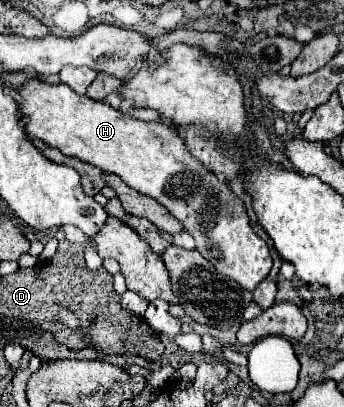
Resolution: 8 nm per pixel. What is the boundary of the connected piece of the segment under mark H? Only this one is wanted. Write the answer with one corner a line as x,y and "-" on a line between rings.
28,79
24,87
18,87
18,107
22,119
26,119
26,133
32,139
42,139
46,145
56,147
64,155
78,157
90,165
100,167
106,173
116,173
122,177
124,183
132,185
138,193
144,193
152,199
156,199
160,205
164,205
182,225
184,229
196,239
196,249
214,263
214,267
236,281
240,287
254,291
260,281
264,281
272,269
272,257
268,251
266,241
262,241
252,229
250,221
244,209
244,203
230,191
228,183
218,177
216,173
210,173
204,165
200,165
196,159
192,159
190,151
186,149
184,141
164,123
160,121
138,121
132,117
122,115
118,109
94,101
86,95
74,93
68,85
50,85
40,79

